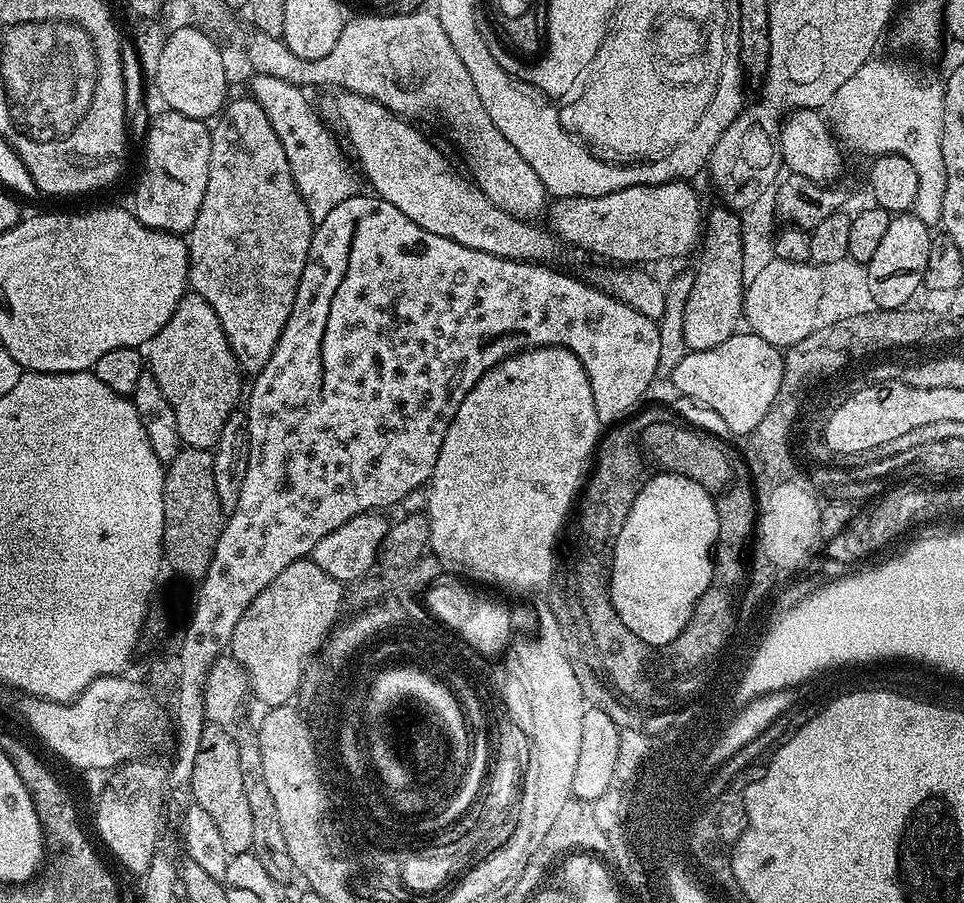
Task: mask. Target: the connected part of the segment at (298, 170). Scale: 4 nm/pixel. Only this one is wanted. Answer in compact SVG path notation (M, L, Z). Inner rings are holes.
M255 73L251 78L249 95L265 110L286 151L291 176L313 223L320 223L339 202L355 195L356 182L331 134L314 112L305 94L307 91L301 85L286 82L268 73Z

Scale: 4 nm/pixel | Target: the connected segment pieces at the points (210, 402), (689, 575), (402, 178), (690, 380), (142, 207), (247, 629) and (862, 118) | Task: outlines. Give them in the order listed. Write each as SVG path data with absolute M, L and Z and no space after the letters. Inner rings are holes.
M189 291L184 295L178 302L174 314L170 314L170 322L166 322L166 326L162 326L162 330L158 330L158 334L155 338L148 341L146 345L146 368L158 382L158 387L162 389L162 394L166 394L166 402L170 402L170 406L174 406L174 419L178 421L178 434L180 435L181 445L189 448L215 449L217 442L220 441L222 426L226 426L226 418L230 418L230 414L237 411L239 404L236 403L238 403L239 400L241 403L242 392L240 396L240 376L242 377L242 369L239 362L234 358L234 350L230 350L230 342L218 322L218 314L214 314L214 310L211 306L209 306L198 293Z
M664 476L664 480L656 480L656 484L648 484L644 488L644 496L636 500L636 508L632 508L632 520L628 520L628 528L624 528L624 536L620 536L620 548L616 548L616 605L613 606L617 616L629 630L648 644L664 645L676 640L684 628L684 620L692 614L692 607L703 594L696 588L696 564L704 560L704 564L714 563L714 545L696 544L696 536L704 536L700 532L700 516L708 516L708 508L704 508L704 500L700 496L672 496L668 500L668 488L672 492L696 492L696 484L688 484L688 480L676 480L676 476ZM648 608L672 608L676 616L680 616L669 628L660 628L655 632L648 628Z
M336 90L332 96L332 116L336 124L348 135L356 156L360 159L360 168L366 179L372 183L371 191L381 196L390 206L398 206L410 222L418 222L422 230L430 230L430 234L442 234L442 238L450 238L462 246L470 246L470 250L482 250L486 254L501 256L507 260L526 260L529 262L560 262L570 253L569 245L565 244L555 232L539 223L519 220L514 214L506 214L506 210L498 210L478 185L463 171L460 172L419 132L415 123L405 117L386 110L378 102L366 98L362 94L354 94Z
M740 330L735 336L731 336L726 342L710 350L705 352L688 350L683 354L685 356L677 362L676 369L670 375L673 389L681 397L689 396L690 399L697 400L702 407L709 408L714 415L720 416L721 422L730 431L746 437L752 434L779 397L780 388L783 385L784 364L781 349L756 336L751 330Z
M164 110L160 117L149 123L144 144L144 177L134 188L139 199L135 214L146 226L159 232L187 234L202 210L202 198L206 195L206 182L210 174L210 146L212 133L203 120L186 118Z
M311 558L290 562L238 618L230 655L246 670L251 695L255 699L257 696L265 709L287 704L297 695L308 659L325 647L330 631L341 619L344 588L341 581L330 578Z
M867 60L834 94L830 105L830 124L841 145L849 144L875 158L881 154L898 154L918 173L918 198L914 214L923 224L936 226L942 218L942 198L946 198L946 162L942 162L942 122L944 121L944 85L932 76L923 76L896 60Z

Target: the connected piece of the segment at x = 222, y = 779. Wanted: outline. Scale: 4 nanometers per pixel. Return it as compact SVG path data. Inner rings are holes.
M205 723L202 730L202 742L198 745L198 758L194 761L194 778L192 779L191 799L214 821L218 826L218 834L224 841L226 850L232 856L249 851L254 838L252 815L250 805L246 803L246 792L232 792L232 772L224 770L224 748L218 744L218 730L214 724ZM222 752L222 756L220 756Z

